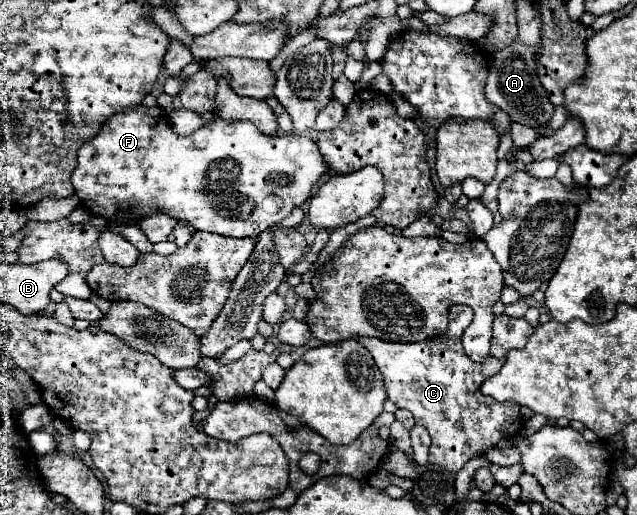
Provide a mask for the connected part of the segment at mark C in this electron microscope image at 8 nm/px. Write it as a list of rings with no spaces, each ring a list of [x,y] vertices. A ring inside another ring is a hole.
[[[454,305],[450,308],[447,336],[444,338],[424,340],[424,342],[416,342],[416,344],[396,344],[396,342],[382,342],[378,338],[358,338],[366,346],[366,350],[374,356],[374,360],[384,376],[384,384],[388,388],[388,398],[398,408],[410,410],[416,424],[420,424],[428,430],[428,434],[432,438],[430,456],[428,456],[430,464],[438,464],[454,474],[460,472],[468,460],[482,456],[488,448],[494,448],[502,438],[510,438],[510,436],[514,438],[520,434],[520,430],[522,430],[520,406],[516,402],[498,402],[490,396],[484,396],[480,392],[480,386],[486,378],[494,376],[502,368],[502,362],[506,362],[506,354],[514,348],[526,346],[530,334],[534,332],[534,326],[530,326],[524,318],[508,318],[506,314],[496,316],[490,356],[482,364],[476,364],[466,356],[466,352],[462,348],[462,340],[460,340],[462,328],[468,328],[471,322],[472,309],[464,305]]]

